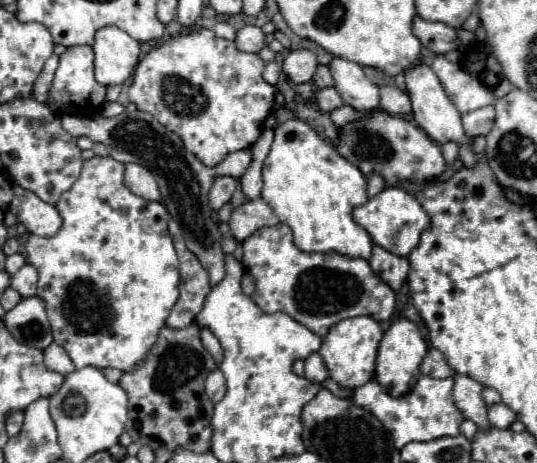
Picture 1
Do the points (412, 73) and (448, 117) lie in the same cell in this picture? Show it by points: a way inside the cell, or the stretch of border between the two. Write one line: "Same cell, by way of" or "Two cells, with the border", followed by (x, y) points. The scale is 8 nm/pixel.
Same cell, by way of (439, 118)

